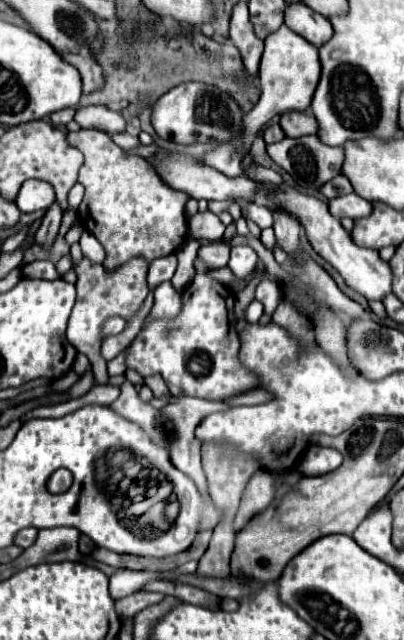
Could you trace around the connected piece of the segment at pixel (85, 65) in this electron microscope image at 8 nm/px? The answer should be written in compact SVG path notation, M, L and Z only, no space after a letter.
M66 53L66 55L62 55L62 59L66 59L66 63L76 67L78 73L82 75L82 93L94 93L94 91L100 91L104 87L102 67L92 57Z

